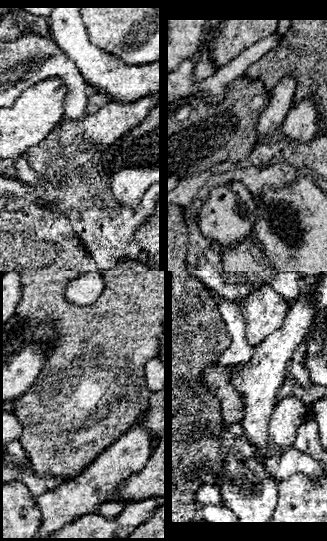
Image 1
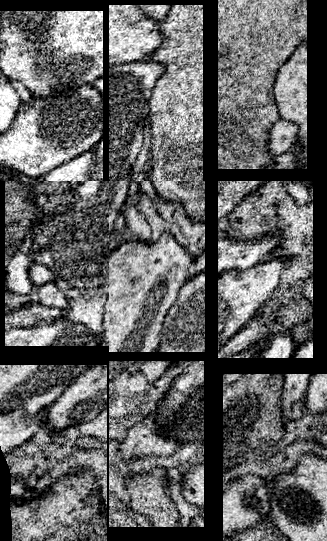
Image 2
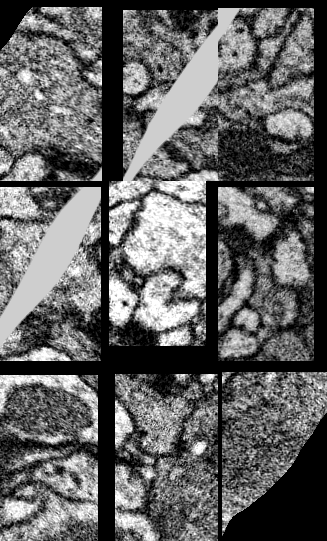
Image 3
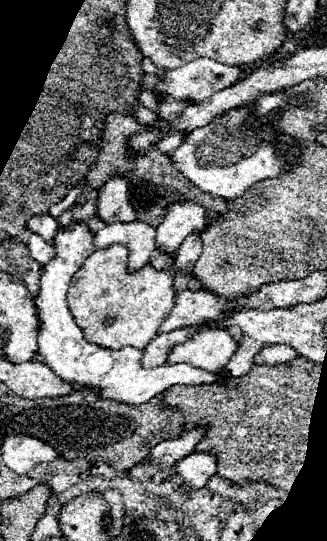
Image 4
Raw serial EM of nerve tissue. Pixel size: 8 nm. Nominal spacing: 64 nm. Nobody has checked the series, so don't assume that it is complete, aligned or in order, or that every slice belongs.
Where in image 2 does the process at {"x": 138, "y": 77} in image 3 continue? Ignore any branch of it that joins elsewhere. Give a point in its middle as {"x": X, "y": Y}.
{"x": 326, "y": 383}

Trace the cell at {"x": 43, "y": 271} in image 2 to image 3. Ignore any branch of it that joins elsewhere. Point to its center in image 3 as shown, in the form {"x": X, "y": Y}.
{"x": 235, "y": 344}

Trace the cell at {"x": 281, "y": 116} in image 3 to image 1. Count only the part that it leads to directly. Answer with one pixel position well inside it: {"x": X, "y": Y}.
{"x": 130, "y": 183}

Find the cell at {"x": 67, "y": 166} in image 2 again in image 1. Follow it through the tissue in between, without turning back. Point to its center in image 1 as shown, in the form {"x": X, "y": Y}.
{"x": 258, "y": 381}

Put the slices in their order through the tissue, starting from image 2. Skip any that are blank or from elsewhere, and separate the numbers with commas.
2, 1, 4, 3

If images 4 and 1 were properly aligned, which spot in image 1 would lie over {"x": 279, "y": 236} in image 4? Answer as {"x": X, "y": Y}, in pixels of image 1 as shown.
{"x": 91, "y": 403}

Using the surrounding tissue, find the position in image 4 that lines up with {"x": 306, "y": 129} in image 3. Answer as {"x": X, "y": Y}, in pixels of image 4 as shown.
{"x": 7, "y": 454}

